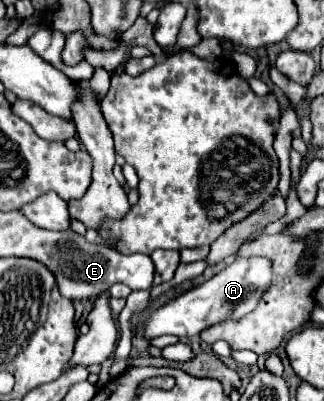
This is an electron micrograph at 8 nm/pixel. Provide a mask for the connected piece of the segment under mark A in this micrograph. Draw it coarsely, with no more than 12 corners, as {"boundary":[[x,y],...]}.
{"boundary":[[236,259],[152,311],[142,335],[192,337],[250,313],[272,279]]}

